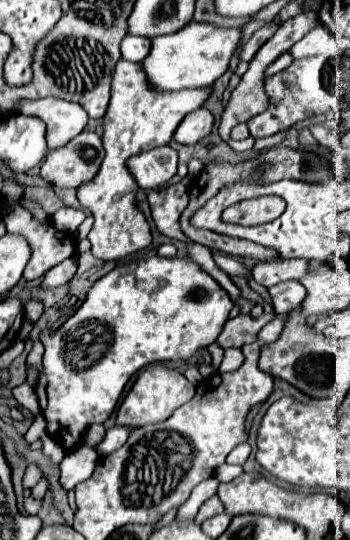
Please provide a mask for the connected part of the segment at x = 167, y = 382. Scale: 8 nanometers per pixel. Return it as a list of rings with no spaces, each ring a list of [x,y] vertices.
[[[150,364],[150,366],[140,370],[132,390],[128,392],[128,396],[120,404],[120,408],[116,412],[116,424],[140,428],[140,426],[146,426],[146,424],[164,422],[166,418],[170,418],[170,414],[176,408],[180,408],[182,404],[192,400],[194,394],[196,394],[196,386],[192,386],[178,370],[168,368],[164,364]]]

